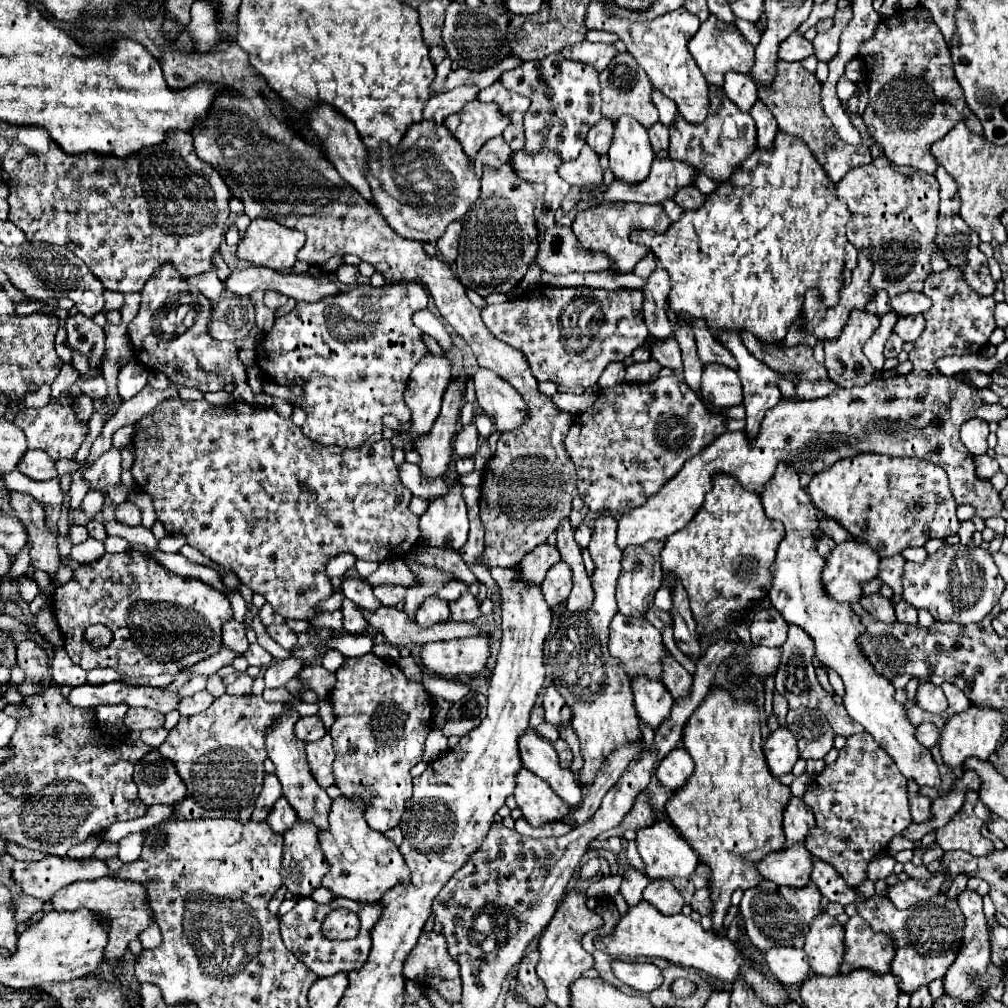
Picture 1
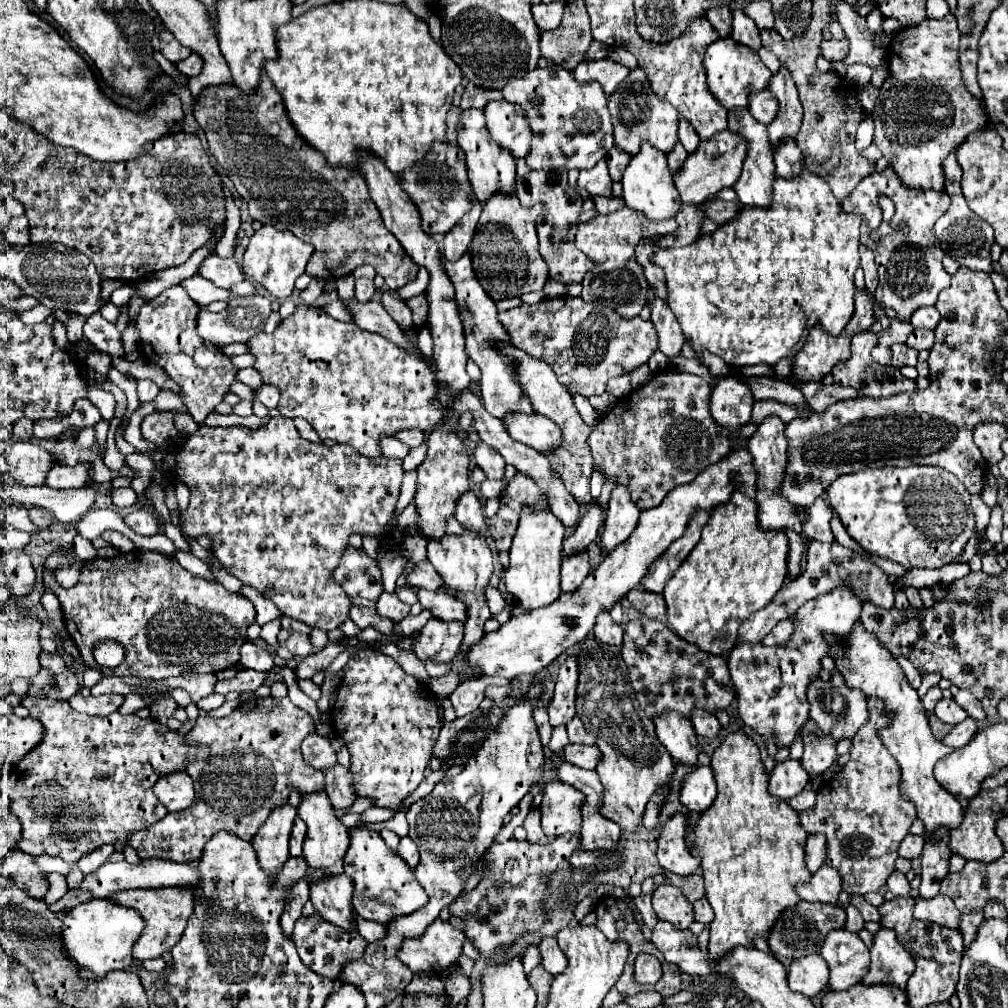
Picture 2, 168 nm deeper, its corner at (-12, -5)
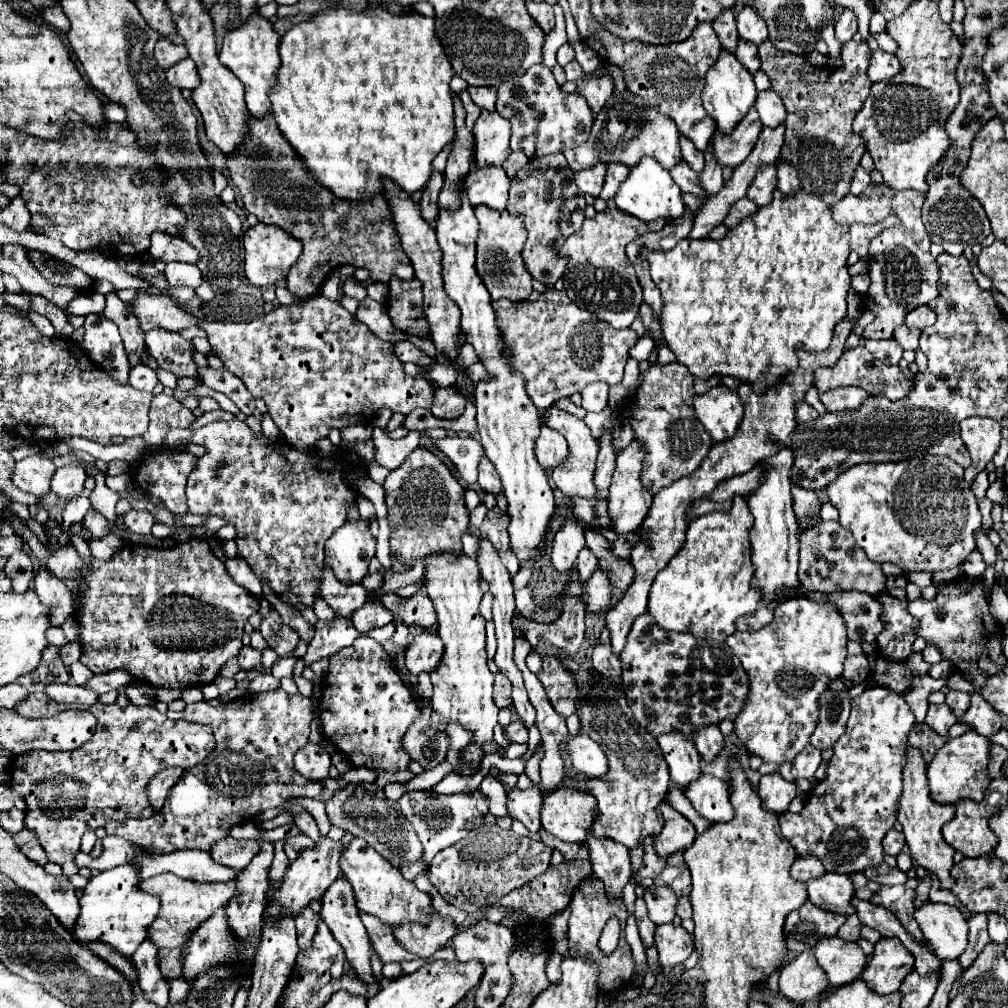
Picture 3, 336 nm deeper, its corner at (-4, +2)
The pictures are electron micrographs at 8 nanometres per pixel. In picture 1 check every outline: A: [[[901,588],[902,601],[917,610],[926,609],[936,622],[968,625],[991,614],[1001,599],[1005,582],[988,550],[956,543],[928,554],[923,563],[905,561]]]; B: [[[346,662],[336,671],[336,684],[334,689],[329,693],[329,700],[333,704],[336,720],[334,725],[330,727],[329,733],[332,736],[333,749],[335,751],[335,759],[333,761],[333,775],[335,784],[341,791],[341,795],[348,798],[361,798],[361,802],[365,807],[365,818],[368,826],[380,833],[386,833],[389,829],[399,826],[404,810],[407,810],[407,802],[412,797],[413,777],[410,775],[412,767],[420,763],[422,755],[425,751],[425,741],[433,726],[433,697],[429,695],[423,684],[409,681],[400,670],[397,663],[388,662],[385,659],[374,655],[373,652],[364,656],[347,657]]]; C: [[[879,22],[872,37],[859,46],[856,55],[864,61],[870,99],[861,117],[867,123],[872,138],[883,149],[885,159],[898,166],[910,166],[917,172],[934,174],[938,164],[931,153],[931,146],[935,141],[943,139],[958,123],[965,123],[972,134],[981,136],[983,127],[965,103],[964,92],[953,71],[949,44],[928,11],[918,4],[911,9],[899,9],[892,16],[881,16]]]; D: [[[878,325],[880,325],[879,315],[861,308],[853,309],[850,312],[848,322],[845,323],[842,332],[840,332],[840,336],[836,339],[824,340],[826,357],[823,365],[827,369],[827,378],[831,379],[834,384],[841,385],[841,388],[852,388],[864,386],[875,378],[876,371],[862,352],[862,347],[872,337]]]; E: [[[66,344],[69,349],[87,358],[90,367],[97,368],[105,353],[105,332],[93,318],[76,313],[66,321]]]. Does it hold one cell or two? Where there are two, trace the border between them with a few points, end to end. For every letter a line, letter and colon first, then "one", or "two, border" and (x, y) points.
A: one
B: one
C: one
D: one
E: one

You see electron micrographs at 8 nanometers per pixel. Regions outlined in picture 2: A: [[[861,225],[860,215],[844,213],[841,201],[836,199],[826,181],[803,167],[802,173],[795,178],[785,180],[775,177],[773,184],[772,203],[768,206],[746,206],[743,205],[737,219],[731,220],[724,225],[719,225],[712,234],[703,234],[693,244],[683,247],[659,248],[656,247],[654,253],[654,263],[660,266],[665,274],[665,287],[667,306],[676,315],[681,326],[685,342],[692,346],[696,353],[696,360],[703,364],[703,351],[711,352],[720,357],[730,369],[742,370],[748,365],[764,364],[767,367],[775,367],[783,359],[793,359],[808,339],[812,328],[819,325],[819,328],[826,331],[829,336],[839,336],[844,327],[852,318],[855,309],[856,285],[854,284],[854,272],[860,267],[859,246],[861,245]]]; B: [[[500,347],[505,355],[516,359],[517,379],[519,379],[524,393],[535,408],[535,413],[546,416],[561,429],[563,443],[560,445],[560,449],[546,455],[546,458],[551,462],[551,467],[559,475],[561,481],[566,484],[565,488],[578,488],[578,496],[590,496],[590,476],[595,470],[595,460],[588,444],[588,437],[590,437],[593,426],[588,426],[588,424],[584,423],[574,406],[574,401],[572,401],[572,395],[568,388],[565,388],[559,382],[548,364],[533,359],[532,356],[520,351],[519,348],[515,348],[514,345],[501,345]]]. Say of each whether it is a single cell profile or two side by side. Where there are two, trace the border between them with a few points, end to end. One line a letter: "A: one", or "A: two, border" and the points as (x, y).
A: one
B: one

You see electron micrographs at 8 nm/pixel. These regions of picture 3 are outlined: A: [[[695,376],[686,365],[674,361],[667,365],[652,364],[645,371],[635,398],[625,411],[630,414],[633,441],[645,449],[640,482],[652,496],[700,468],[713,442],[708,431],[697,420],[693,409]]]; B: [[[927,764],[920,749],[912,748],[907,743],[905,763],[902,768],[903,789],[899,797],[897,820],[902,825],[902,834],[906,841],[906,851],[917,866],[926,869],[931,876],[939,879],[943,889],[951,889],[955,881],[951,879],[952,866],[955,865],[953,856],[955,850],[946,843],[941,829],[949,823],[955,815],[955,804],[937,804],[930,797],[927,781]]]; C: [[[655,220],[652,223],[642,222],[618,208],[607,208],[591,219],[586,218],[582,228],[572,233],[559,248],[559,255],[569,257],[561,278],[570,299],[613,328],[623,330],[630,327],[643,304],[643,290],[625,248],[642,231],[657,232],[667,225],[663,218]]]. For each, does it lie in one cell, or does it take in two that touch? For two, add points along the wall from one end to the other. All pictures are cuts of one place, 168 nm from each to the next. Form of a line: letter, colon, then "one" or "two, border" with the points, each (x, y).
A: one
B: one
C: one

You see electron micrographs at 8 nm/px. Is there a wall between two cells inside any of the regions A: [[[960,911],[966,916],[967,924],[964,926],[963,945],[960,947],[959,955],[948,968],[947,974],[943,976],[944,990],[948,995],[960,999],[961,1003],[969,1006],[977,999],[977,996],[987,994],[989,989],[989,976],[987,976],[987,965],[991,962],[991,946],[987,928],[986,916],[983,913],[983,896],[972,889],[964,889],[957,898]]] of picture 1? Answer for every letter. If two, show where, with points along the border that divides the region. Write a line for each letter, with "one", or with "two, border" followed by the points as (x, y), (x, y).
A: one

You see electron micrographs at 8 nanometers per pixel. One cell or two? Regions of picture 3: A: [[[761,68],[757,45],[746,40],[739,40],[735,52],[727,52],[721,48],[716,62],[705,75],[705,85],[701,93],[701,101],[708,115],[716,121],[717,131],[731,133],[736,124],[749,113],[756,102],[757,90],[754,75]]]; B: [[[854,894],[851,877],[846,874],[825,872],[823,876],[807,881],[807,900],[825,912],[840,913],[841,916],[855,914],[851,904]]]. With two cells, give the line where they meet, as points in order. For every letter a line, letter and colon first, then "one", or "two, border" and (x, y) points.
A: two, border (734, 52), (735, 58), (752, 73)
B: one

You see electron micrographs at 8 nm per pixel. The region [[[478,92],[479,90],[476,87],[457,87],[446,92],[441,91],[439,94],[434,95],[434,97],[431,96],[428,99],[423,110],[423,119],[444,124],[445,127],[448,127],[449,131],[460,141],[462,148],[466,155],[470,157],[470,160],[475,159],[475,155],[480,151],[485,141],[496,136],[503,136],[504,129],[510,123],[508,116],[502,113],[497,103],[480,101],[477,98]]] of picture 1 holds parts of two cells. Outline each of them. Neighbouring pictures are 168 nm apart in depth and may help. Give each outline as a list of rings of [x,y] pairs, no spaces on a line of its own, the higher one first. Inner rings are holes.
[[[457,87],[430,97],[423,110],[423,119],[443,124],[444,120],[462,110],[464,104],[477,98],[476,87]]]
[[[478,98],[464,104],[461,111],[449,115],[443,124],[460,141],[470,160],[475,159],[485,141],[503,136],[510,123],[508,116],[502,113],[494,102],[482,102]]]

